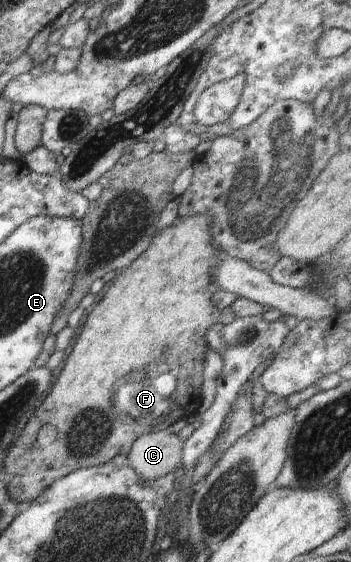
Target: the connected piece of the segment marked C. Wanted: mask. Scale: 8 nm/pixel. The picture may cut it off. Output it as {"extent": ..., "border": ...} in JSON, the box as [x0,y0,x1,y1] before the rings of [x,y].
{"extent":[127,430,183,481],"border":[[[169,430],[140,434],[127,455],[129,466],[148,481],[164,477],[182,461],[183,445],[178,434]]]}

